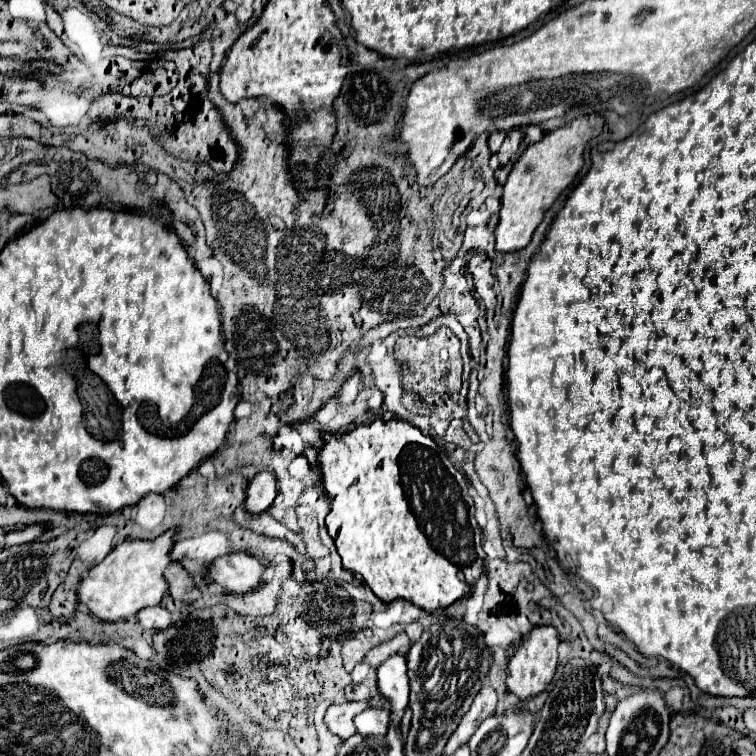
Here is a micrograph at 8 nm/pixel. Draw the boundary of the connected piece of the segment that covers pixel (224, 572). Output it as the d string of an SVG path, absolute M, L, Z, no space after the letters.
M237 552L217 558L209 566L209 578L233 594L247 594L261 584L265 570L257 556Z

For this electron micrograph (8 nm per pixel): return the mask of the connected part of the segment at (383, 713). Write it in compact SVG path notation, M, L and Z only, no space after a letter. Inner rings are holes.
M373 706L369 710L363 710L361 714L355 716L355 726L357 726L357 732L363 734L363 736L385 736L387 734L387 708L379 708L379 706Z

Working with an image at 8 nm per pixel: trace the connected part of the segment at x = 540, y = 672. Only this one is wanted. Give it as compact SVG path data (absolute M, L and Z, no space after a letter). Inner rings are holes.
M539 626L529 632L527 638L521 640L515 654L509 658L509 678L507 678L507 690L517 694L521 700L527 700L547 688L547 684L553 680L557 670L557 646L559 646L559 634L551 626Z

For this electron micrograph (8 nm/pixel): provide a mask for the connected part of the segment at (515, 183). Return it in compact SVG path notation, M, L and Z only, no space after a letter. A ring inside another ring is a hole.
M581 116L571 124L565 124L553 132L547 132L537 144L531 144L523 156L513 164L509 178L503 186L499 224L495 228L497 252L515 252L529 244L535 228L543 220L543 214L557 196L573 182L577 172L583 166L585 144L591 140L595 126L603 126L603 120L597 116Z

